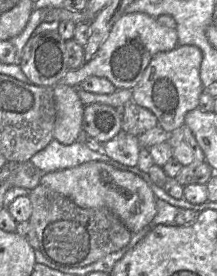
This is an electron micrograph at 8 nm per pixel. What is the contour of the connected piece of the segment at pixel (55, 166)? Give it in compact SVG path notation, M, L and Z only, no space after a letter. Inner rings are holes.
M53 139L44 149L31 157L30 161L45 174L77 167L91 161L106 161L117 169L135 172L147 184L153 183L150 177L140 169L121 164L109 158L105 153L93 151L84 143L78 141L70 145L64 145Z

